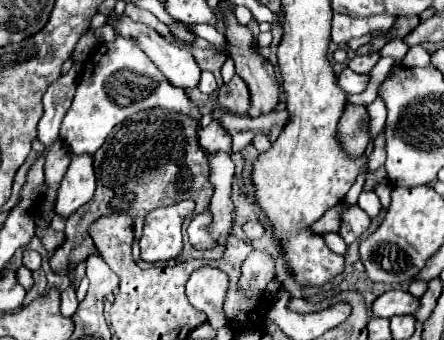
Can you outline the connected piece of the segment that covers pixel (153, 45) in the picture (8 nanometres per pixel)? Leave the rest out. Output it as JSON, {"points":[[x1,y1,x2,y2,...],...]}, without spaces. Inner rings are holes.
{"points":[[122,16,116,30,122,36,136,36,136,40,140,40,140,48,144,48,148,58,156,62,158,70,168,78,172,86,178,86,182,90,198,88,200,68,190,52,164,42,164,38,156,30,148,28,146,24,132,22,126,16]]}

